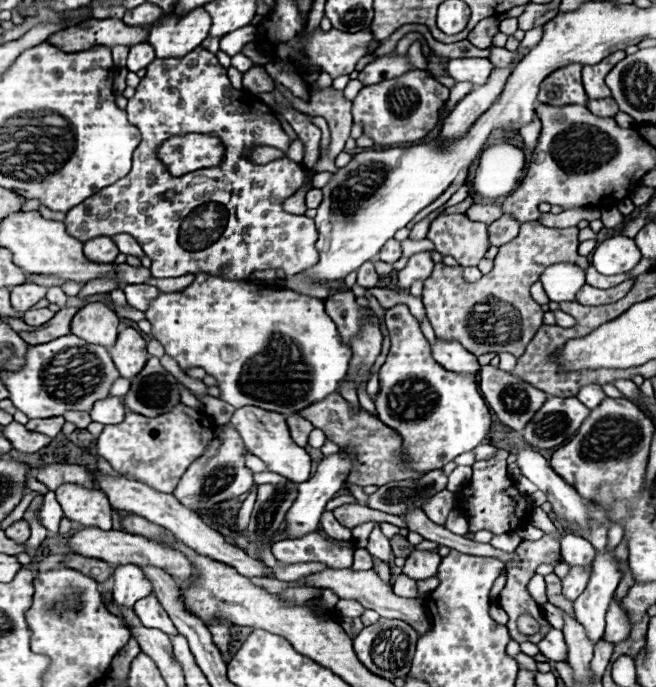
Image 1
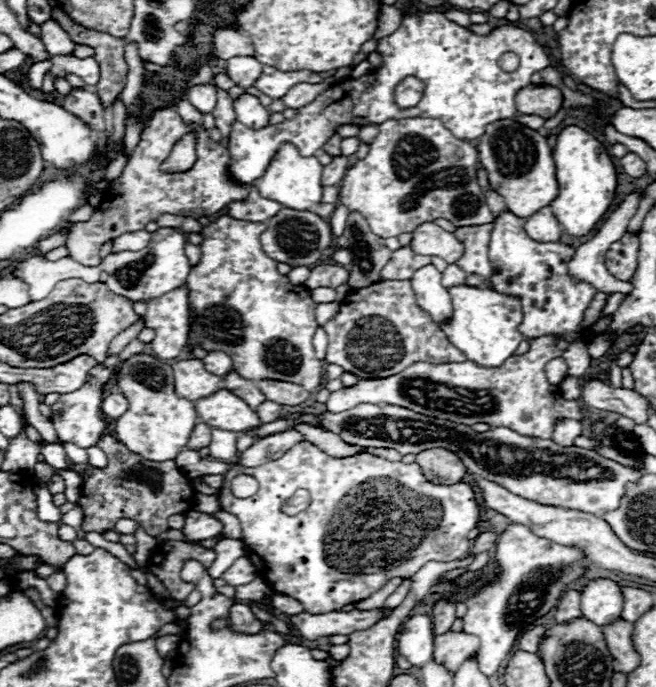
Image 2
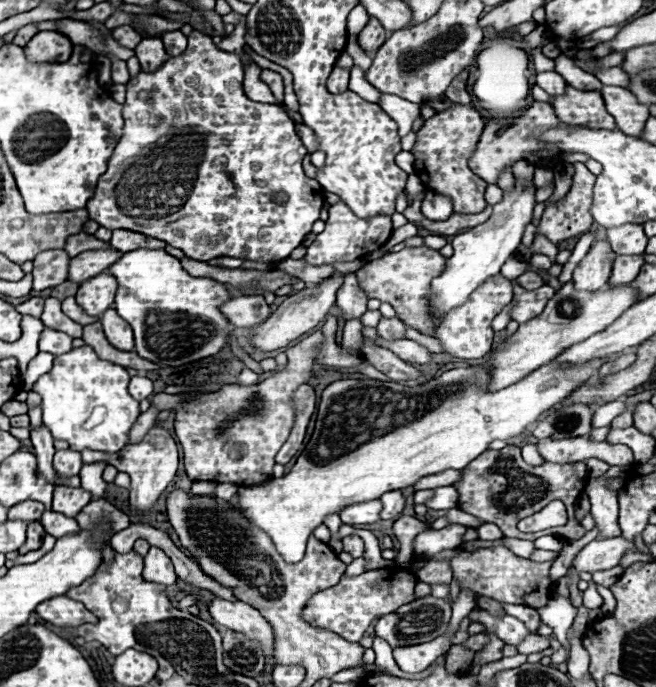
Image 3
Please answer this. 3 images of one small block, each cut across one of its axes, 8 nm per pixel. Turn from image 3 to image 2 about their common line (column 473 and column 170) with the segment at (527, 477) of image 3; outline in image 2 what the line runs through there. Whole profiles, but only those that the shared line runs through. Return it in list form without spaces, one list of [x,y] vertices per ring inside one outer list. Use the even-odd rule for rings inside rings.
[[[102,436],[100,448],[108,456],[108,466],[102,470],[86,466],[86,490],[82,490],[78,498],[78,504],[84,512],[84,532],[112,530],[120,518],[130,518],[140,522],[150,536],[158,536],[160,532],[168,530],[168,516],[186,514],[192,508],[194,488],[190,484],[190,478],[180,472],[174,460],[168,460],[164,464],[152,464],[128,452],[128,448],[124,448],[124,444],[120,444],[114,436]]]

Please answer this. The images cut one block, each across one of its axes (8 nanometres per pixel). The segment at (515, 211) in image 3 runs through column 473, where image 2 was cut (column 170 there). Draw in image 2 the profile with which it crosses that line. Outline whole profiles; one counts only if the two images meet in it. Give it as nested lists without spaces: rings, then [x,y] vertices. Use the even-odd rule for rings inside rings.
[[[160,228],[152,232],[152,240],[144,250],[138,252],[118,252],[108,254],[100,268],[106,270],[110,276],[106,280],[106,286],[132,302],[150,302],[154,298],[160,298],[176,288],[180,288],[186,282],[186,276],[190,272],[190,262],[184,254],[186,236],[176,228]]]

